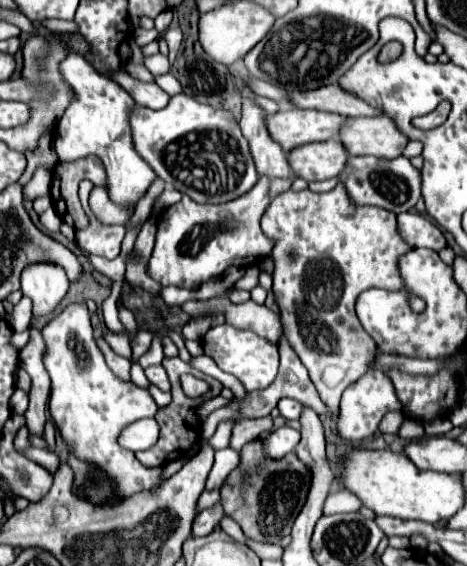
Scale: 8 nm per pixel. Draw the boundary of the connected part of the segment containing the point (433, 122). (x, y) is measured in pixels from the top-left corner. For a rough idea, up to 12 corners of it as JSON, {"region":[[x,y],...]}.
{"region":[[436,111],[416,117],[418,129],[434,129],[440,125]]}

